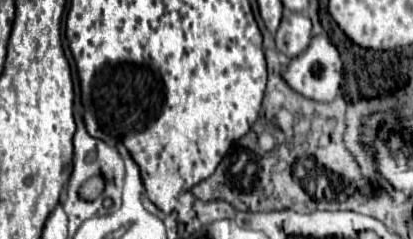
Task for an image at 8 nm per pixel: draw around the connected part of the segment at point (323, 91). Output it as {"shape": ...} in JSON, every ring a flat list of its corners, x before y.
{"shape":[[321,33,311,39,309,47,301,55,287,63,287,67,281,71,281,77,293,91,301,93,303,97,309,97,313,101,333,101,343,81,343,63,337,47,329,43,329,37,325,33]]}

